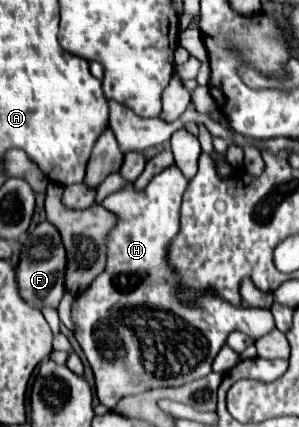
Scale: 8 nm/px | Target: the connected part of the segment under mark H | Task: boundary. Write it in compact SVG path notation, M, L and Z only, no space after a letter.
M171 164L161 174L157 174L143 192L127 186L103 200L103 206L117 214L119 222L107 236L107 268L95 278L91 288L73 302L73 320L77 324L77 342L81 344L95 374L97 398L109 410L123 396L139 394L153 388L175 388L207 376L217 352L223 348L227 336L233 330L259 340L275 328L270 309L231 306L213 294L205 294L197 306L179 304L175 296L175 274L167 264L167 248L179 232L179 208L187 184L189 182L183 172L175 164Z

